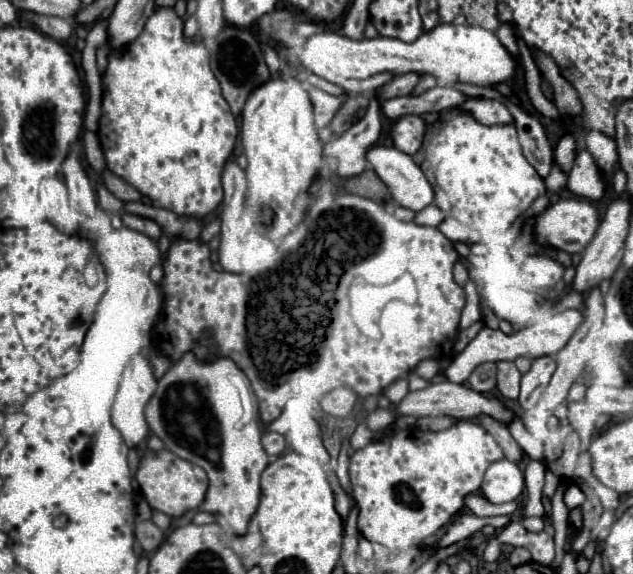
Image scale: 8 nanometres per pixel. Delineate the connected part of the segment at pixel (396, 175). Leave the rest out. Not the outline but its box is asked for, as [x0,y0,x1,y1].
[367,147,435,213]

